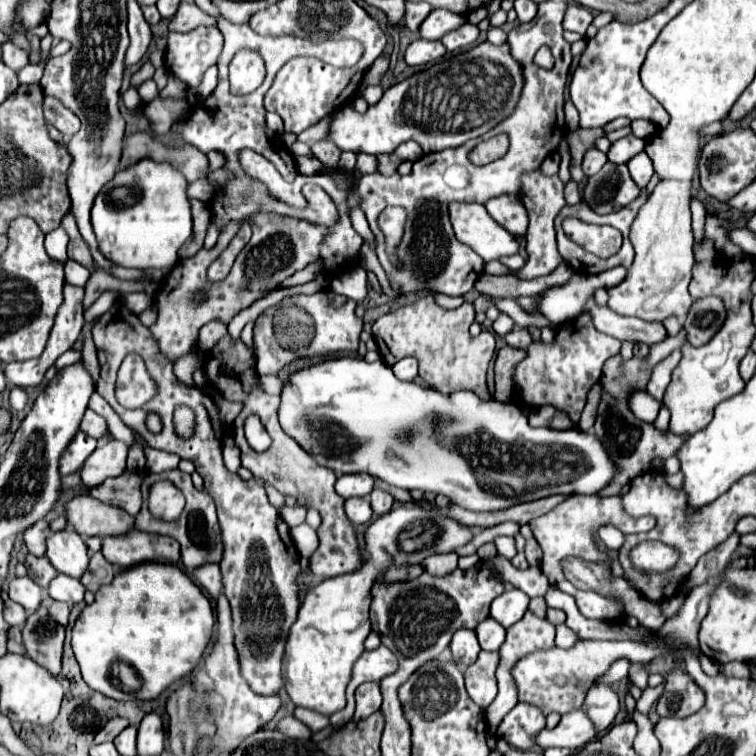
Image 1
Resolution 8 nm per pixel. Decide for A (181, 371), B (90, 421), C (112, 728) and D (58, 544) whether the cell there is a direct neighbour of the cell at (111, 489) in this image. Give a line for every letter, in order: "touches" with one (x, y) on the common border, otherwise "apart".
A: apart
B: apart
C: apart
D: apart

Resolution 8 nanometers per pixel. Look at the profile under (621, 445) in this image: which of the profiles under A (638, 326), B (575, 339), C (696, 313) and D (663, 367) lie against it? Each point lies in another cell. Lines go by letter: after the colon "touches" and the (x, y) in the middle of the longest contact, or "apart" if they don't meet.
A: touches (658, 342)
B: touches (605, 363)
C: touches (686, 333)
D: touches (657, 363)

